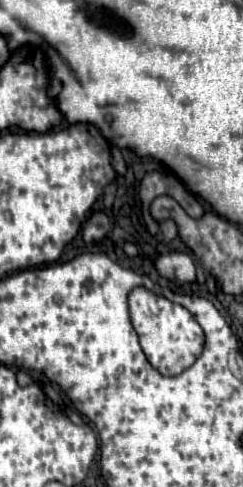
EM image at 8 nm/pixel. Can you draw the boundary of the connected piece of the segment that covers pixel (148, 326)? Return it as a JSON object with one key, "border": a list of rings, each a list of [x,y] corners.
{"border":[[[136,287],[128,293],[128,307],[132,325],[140,337],[140,345],[150,361],[150,365],[162,375],[180,375],[188,369],[202,353],[204,331],[198,321],[178,303],[168,301],[144,287]]]}

